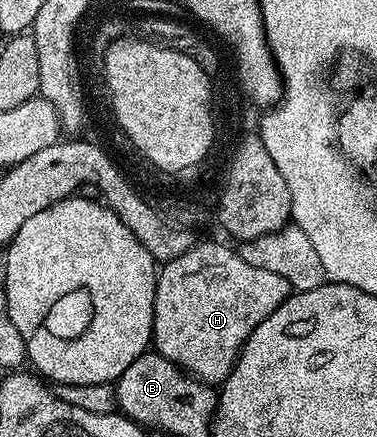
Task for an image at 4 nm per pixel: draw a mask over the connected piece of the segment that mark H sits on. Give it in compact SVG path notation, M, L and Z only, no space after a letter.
M212 241L205 245L193 244L182 255L159 266L154 295L152 345L155 352L179 365L197 381L219 386L230 375L250 331L254 331L254 327L258 327L258 323L262 323L262 319L266 319L266 315L273 313L289 296L290 290L282 275L262 271L262 267L250 267L250 263L246 263L246 259L242 259L235 248L227 249Z

